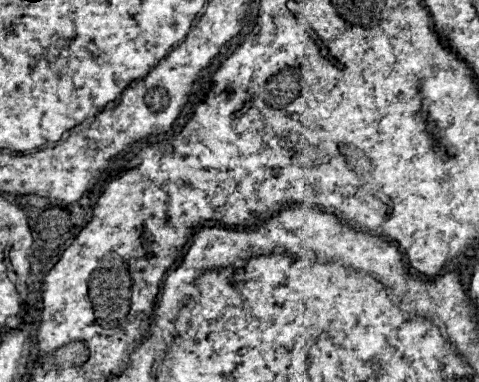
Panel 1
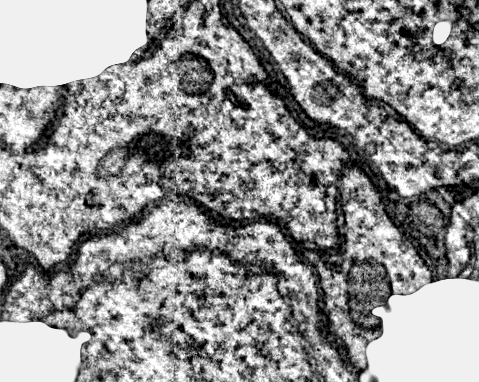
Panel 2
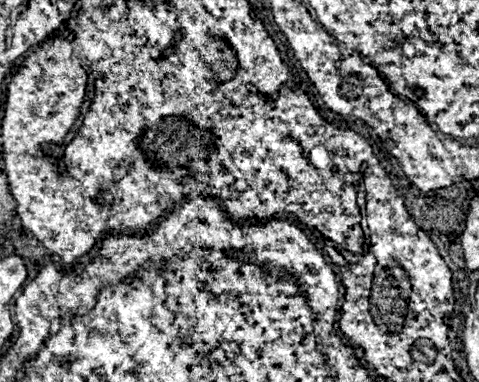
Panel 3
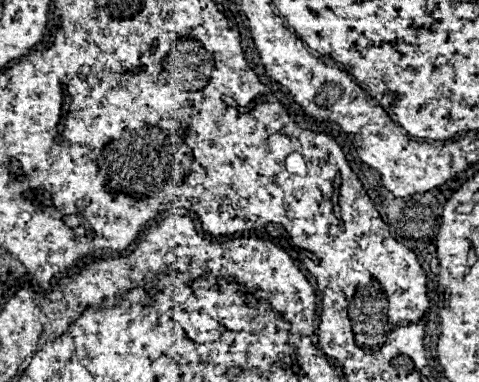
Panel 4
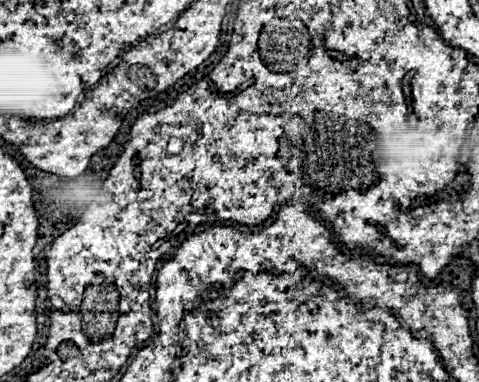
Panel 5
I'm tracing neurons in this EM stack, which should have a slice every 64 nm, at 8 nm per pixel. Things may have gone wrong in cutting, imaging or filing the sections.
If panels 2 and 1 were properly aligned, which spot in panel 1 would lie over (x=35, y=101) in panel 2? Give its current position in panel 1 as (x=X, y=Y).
(x=445, y=110)

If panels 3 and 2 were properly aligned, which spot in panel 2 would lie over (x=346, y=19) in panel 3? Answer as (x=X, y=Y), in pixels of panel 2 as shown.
(x=322, y=23)

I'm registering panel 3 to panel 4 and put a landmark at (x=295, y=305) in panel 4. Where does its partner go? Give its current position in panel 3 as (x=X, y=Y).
(x=316, y=295)

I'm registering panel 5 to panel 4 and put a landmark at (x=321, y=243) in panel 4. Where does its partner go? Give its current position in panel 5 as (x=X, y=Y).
(x=149, y=227)

